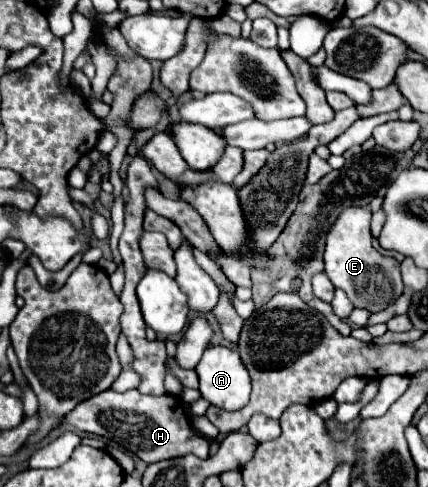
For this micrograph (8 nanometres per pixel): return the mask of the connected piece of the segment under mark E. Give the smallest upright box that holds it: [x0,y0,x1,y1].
[325,208,403,312]

